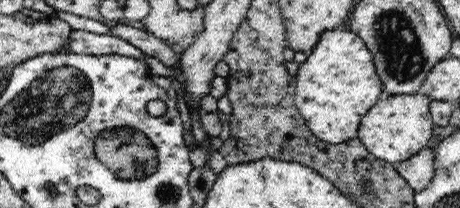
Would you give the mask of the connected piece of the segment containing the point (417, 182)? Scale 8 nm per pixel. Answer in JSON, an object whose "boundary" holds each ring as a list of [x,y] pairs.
{"boundary":[[[431,148],[422,149],[406,161],[396,162],[396,171],[409,183],[415,191],[422,191],[428,187],[435,173],[434,154]]]}

